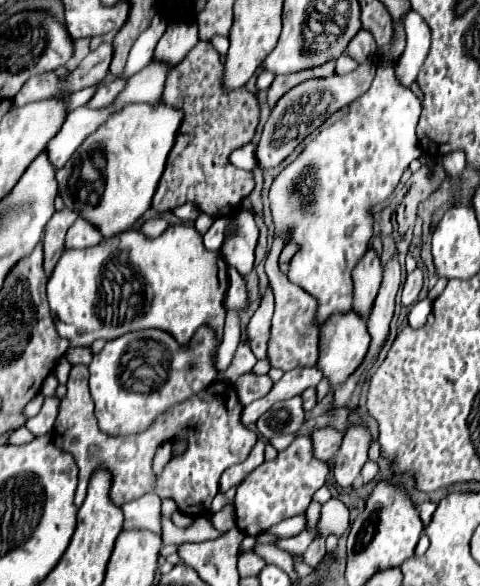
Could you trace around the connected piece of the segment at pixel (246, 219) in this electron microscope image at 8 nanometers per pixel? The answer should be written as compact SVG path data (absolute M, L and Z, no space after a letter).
M237 212L237 224L241 226L241 230L233 234L233 238L225 240L221 254L233 268L237 268L241 276L245 276L253 268L259 232L253 220L253 212Z

